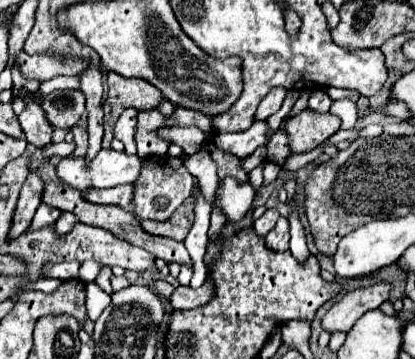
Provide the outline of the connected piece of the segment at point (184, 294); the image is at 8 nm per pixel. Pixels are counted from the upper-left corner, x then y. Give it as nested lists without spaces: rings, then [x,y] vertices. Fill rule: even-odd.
[[[206,280],[198,290],[192,290],[188,286],[180,286],[170,296],[170,302],[176,310],[192,310],[198,306],[204,306],[214,298],[214,286],[212,280]]]

